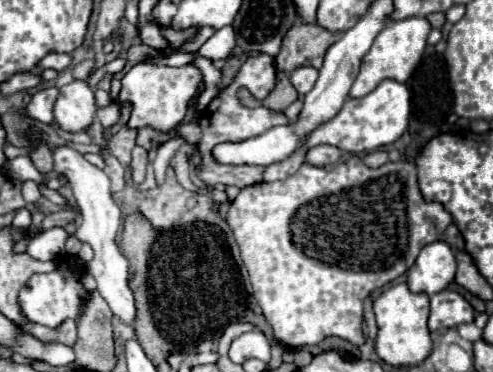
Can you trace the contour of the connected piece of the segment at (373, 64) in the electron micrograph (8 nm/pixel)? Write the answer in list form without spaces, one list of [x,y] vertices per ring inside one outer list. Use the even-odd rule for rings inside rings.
[[[411,16],[411,18],[405,18],[405,20],[391,20],[389,26],[385,26],[379,32],[379,36],[375,38],[371,50],[363,58],[361,72],[359,72],[357,80],[353,82],[349,96],[351,98],[367,96],[367,92],[375,90],[377,84],[385,78],[393,78],[397,82],[407,82],[407,78],[413,74],[415,66],[419,64],[419,60],[423,56],[429,32],[431,32],[431,24],[423,16]]]

